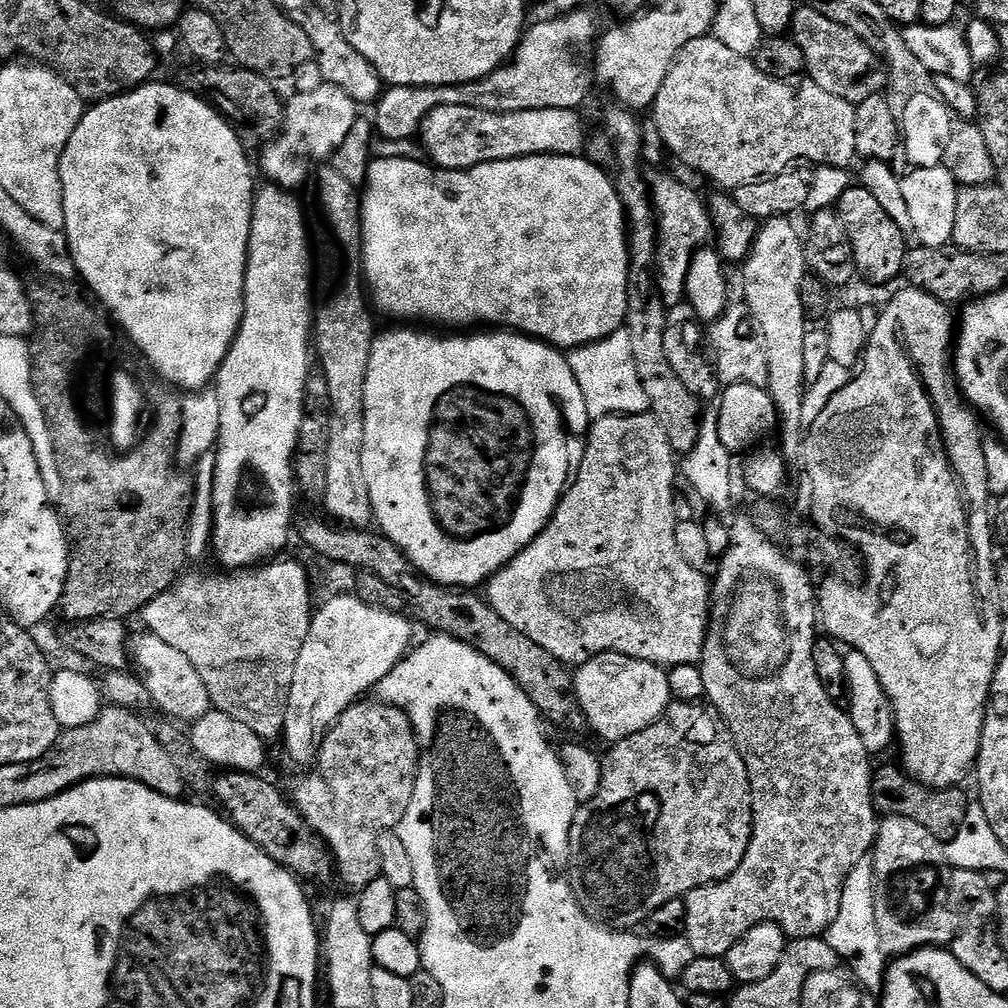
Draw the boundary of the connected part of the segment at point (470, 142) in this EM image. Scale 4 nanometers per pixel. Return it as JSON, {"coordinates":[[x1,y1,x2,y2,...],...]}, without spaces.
{"coordinates":[[440,106,424,120,418,133,424,139,427,159,435,167,458,170,473,168,486,162,517,160,527,156,575,156,583,153,584,143,588,140,588,128,584,125,581,113,575,108,570,110,518,110,517,112,491,112,478,110,474,106]]}

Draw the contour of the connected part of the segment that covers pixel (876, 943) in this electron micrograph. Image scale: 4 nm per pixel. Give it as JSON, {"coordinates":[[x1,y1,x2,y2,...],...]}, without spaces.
{"coordinates":[[865,858,850,870,842,890,842,906,838,918,826,929,826,939,833,953,845,956,852,965,850,971,867,991,876,994,884,987,884,977,888,971,889,961,882,946,876,921,878,909,878,889,876,887,876,869,871,859]]}

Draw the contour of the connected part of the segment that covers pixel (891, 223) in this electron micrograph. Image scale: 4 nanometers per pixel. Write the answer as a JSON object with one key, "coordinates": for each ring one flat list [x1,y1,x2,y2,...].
{"coordinates":[[853,186,842,194,838,211,848,226,848,235,852,237,852,251,856,254,859,271,868,280,878,284,897,279,905,271,910,251,910,243,904,237,901,221,896,220,874,198,874,194,863,186]]}

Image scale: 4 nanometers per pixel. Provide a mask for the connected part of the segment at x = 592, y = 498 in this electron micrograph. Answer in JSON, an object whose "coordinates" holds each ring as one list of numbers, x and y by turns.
{"coordinates":[[617,414,601,416,591,425,586,437,584,460,580,463,578,477,569,483,555,515,547,527,540,532,540,536,529,546,523,548,506,567,500,569,491,580,487,581,486,599,510,626,518,626,522,634,534,638,538,646,550,650,558,659,569,666,579,665,581,662,597,656,603,652,621,652,651,664,667,666,669,669,680,664,699,665,704,659,704,643,708,638,710,613,713,609,713,585,704,577,705,573,687,560,678,542,678,519,676,520,676,476,678,480,678,454,672,448,668,432,660,423,660,417,655,414,641,414,630,416]]}

